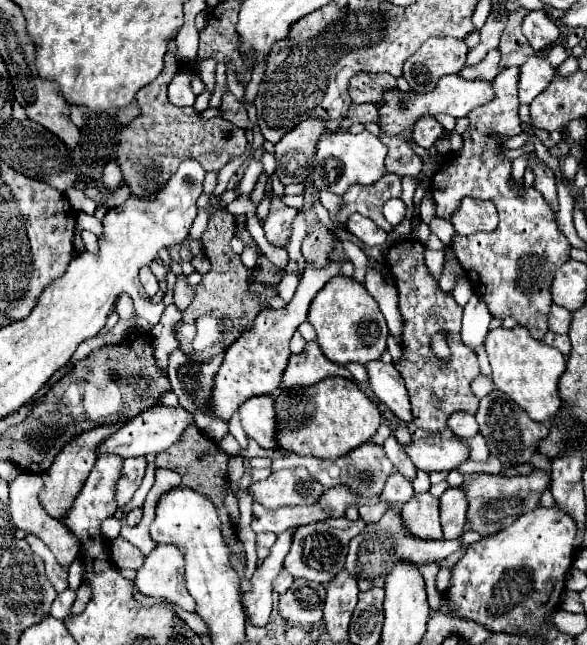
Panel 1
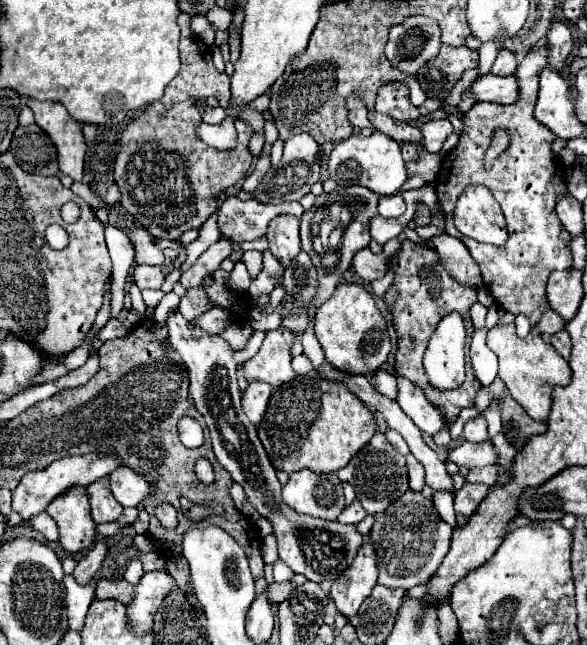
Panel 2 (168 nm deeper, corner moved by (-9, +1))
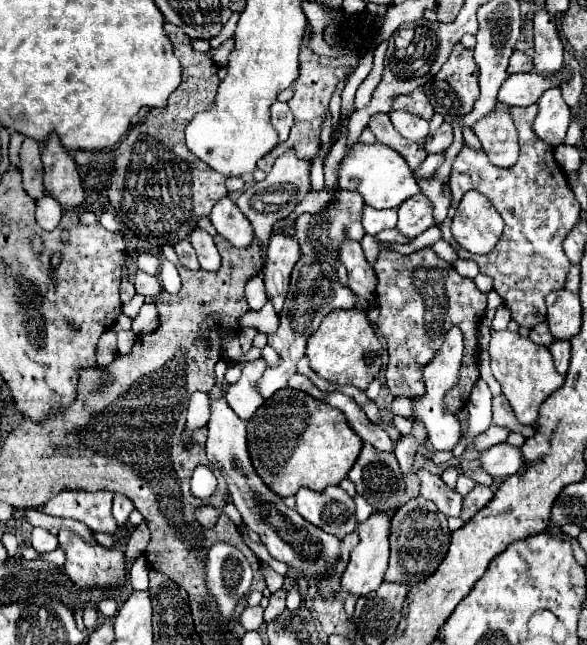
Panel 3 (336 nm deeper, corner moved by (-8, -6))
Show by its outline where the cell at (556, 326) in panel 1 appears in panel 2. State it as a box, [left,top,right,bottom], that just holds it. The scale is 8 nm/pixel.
[535,310,565,334]

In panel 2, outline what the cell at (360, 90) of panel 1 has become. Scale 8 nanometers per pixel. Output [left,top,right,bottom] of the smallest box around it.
[375,82,419,122]

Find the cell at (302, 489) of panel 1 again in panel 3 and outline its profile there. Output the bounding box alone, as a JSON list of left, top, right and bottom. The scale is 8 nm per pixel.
[296,485,356,539]

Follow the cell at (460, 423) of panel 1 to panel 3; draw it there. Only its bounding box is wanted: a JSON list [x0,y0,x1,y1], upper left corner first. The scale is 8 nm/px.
[474,425,510,451]

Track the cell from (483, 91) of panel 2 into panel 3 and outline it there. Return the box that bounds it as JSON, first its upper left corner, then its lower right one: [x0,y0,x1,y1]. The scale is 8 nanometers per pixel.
[498,71,568,107]

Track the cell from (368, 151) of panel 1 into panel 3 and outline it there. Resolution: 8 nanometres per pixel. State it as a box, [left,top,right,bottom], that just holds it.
[340,143,420,209]

